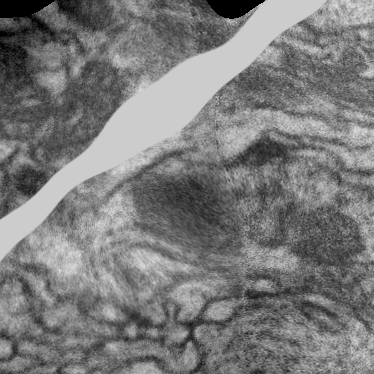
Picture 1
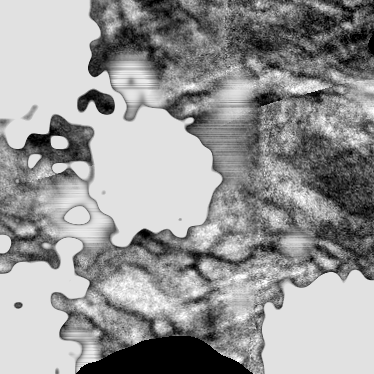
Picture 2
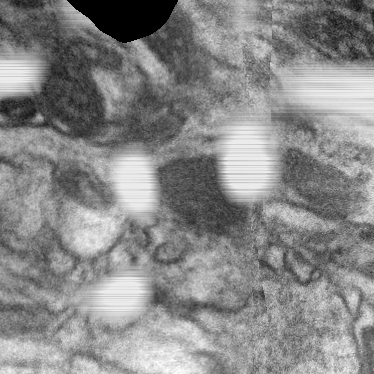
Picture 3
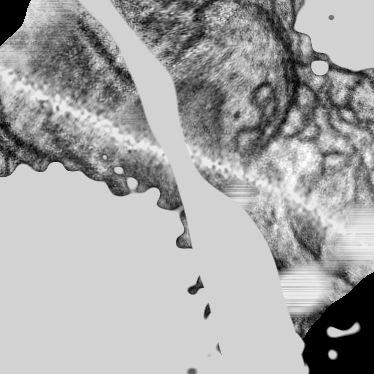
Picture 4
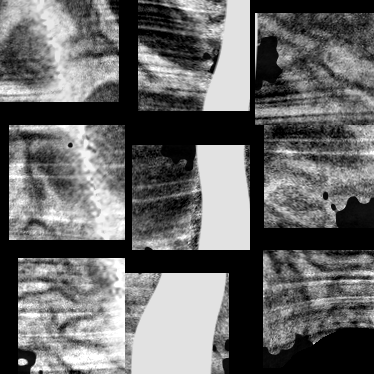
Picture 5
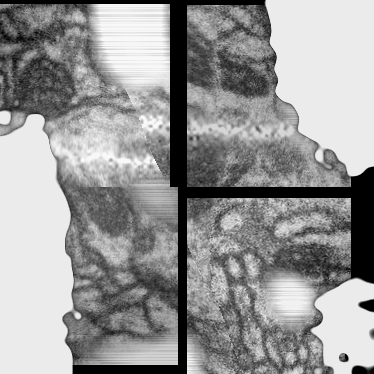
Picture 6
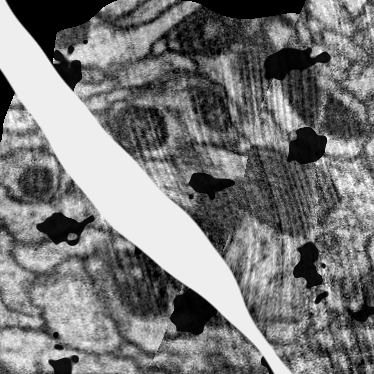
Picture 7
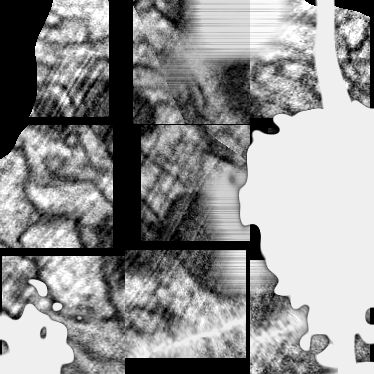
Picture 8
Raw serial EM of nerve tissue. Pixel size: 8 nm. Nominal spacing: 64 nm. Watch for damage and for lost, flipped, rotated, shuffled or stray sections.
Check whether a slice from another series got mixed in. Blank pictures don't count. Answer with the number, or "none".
none

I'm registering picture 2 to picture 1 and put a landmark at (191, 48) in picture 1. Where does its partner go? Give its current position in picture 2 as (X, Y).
(223, 37)

